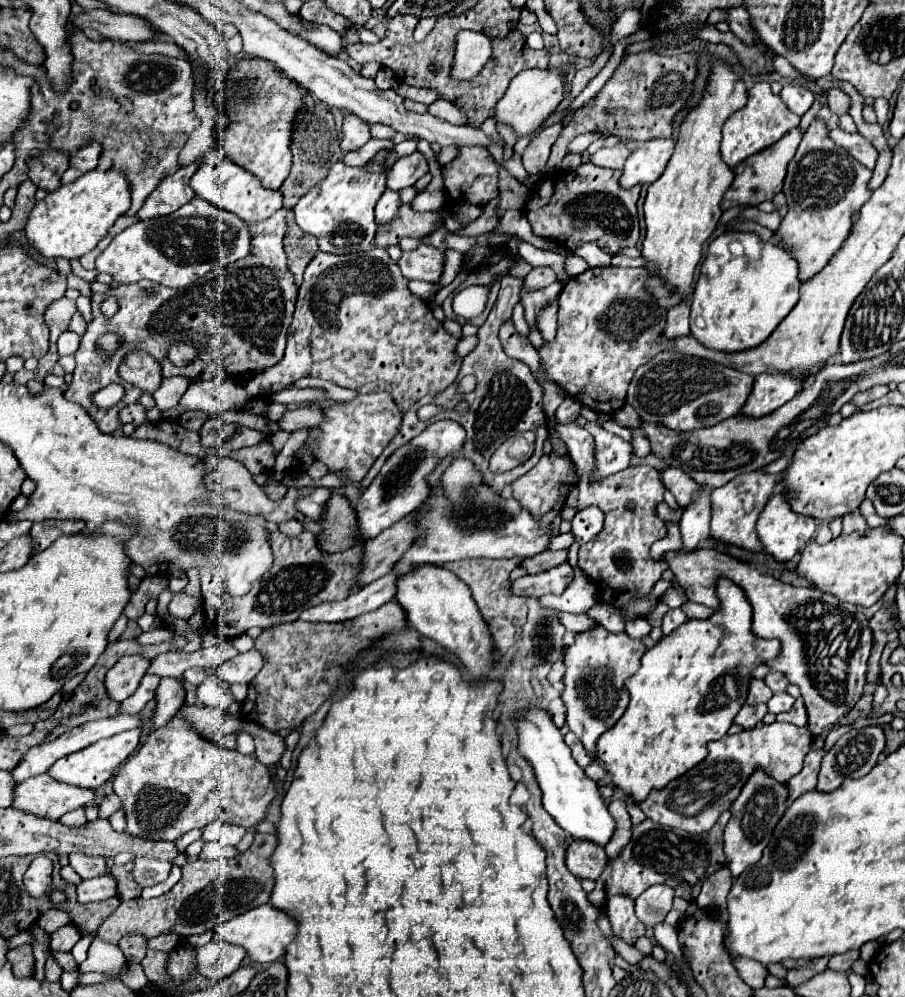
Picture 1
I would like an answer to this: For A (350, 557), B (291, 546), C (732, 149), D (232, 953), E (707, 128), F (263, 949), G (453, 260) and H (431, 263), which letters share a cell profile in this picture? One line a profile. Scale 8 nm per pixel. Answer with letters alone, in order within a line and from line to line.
A B
C
D
E
F
G
H

